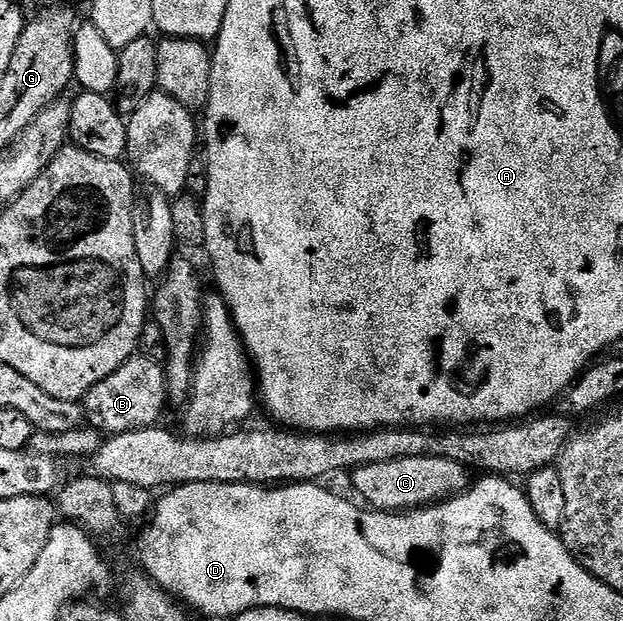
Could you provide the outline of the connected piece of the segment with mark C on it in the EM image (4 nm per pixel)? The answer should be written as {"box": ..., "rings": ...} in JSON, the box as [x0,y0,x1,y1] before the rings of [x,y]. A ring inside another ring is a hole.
{"box":[353,457,468,513],"rings":[[[424,457],[418,459],[392,459],[388,463],[362,465],[353,470],[354,489],[363,497],[371,510],[383,513],[401,513],[412,509],[425,509],[439,501],[458,497],[468,487],[467,466],[452,463],[452,459]]]}

